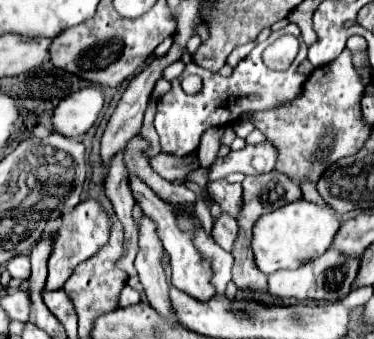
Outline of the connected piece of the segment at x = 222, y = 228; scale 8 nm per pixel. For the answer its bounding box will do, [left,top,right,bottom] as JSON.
[213,212,239,252]

